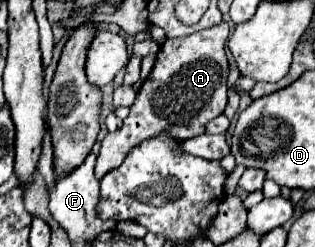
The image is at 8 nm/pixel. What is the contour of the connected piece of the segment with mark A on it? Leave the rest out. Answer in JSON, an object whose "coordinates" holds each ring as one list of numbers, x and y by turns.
{"coordinates":[[222,20,220,24,196,32,192,36,176,40,168,38,164,42,156,56,156,64,148,80,142,84,122,128,114,134,106,134,106,138,102,140,102,148,96,162,98,178,118,168,128,156,130,148,138,146,150,136,168,132,178,140,188,140,202,134,206,122,224,112,228,102,226,78,230,70,226,56,226,40,228,24]]}

